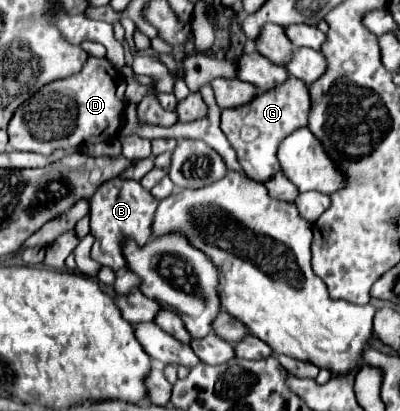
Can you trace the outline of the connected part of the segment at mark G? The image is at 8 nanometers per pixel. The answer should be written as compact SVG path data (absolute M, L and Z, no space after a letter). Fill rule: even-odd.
M287 77L287 83L281 83L279 87L273 87L271 91L259 93L251 103L243 107L223 109L221 111L221 129L225 137L229 139L231 147L237 151L237 161L243 167L245 175L257 183L269 181L279 171L279 161L275 157L277 145L295 129L307 125L307 113L309 113L309 93L307 85L297 77ZM253 127L259 131L257 139L247 143L241 139L241 129Z

